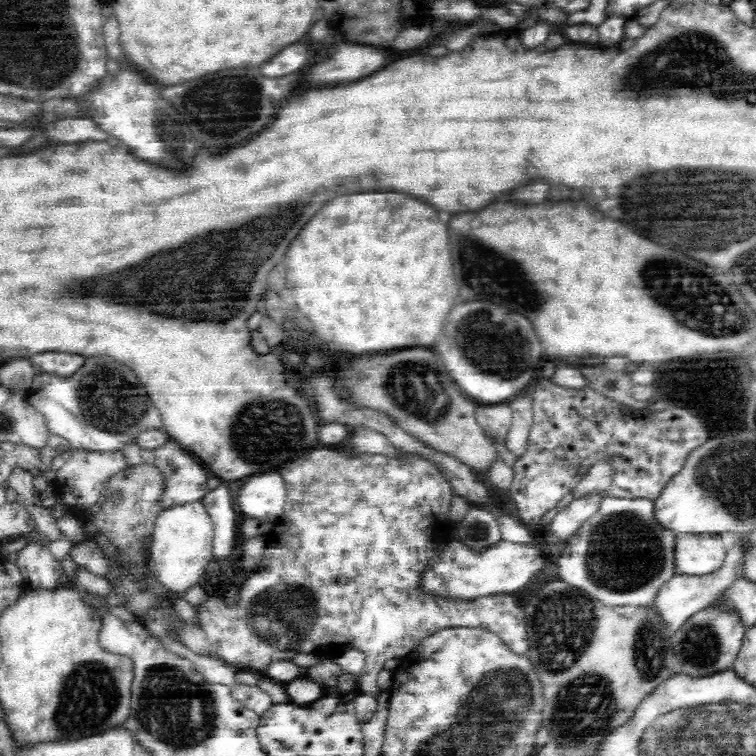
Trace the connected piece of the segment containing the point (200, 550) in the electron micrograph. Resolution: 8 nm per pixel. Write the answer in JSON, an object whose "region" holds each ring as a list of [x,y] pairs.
{"region":[[[200,500],[163,510],[157,517],[150,546],[153,575],[168,592],[183,594],[199,584],[208,562],[213,560],[212,519]]]}

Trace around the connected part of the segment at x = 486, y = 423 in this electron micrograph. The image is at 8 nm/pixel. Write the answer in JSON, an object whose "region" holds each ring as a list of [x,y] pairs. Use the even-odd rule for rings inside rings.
{"region":[[[478,406],[475,417],[484,435],[490,440],[499,439],[505,442],[512,422],[512,411],[508,406]]]}

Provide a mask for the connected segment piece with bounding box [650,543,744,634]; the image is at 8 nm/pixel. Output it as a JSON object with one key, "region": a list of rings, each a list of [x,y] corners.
{"region":[[[737,543],[725,553],[722,566],[712,574],[699,577],[674,575],[660,587],[650,606],[660,615],[660,620],[664,621],[663,624],[666,625],[670,634],[674,634],[682,624],[690,619],[690,616],[714,605],[720,595],[732,586],[734,580],[744,577],[743,556],[744,547]]]}

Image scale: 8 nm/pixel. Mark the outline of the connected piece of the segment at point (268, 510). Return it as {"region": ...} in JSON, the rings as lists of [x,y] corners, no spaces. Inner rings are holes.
{"region":[[[278,472],[250,476],[238,490],[236,505],[246,519],[279,522],[287,500],[287,488]]]}

